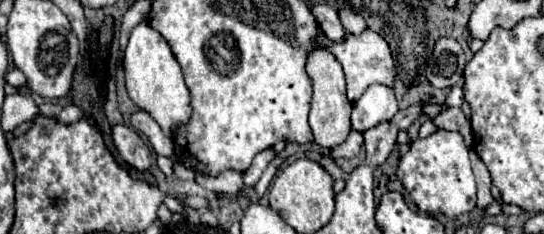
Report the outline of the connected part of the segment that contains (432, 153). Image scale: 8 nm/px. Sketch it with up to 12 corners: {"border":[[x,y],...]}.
{"border":[[438,129],[400,157],[398,177],[430,215],[476,207],[464,137]]}

